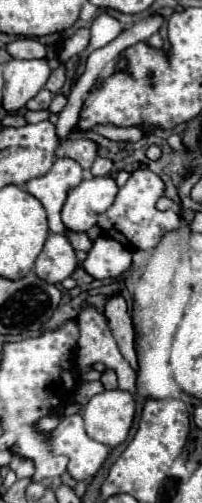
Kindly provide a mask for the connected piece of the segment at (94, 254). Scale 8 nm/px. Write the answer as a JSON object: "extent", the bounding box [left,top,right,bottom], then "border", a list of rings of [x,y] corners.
{"extent":[82,236,132,278],"border":[[[100,236],[96,238],[82,266],[92,278],[116,278],[122,272],[126,272],[130,264],[132,264],[132,256],[118,240]]]}

